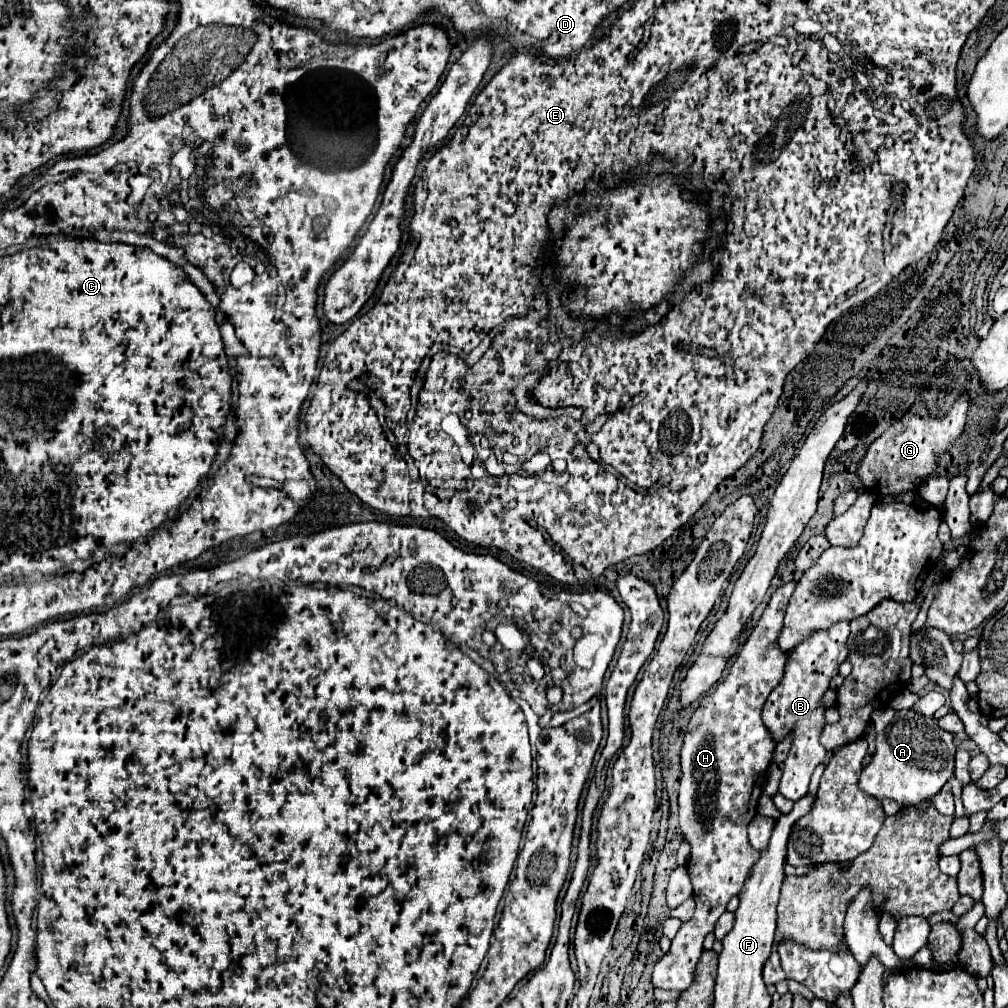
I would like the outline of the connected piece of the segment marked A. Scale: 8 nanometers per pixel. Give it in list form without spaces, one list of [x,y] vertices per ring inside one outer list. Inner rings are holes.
[[[882,708],[876,710],[876,714],[872,714],[872,724],[876,728],[876,754],[872,756],[872,762],[866,766],[866,770],[862,770],[860,774],[860,788],[878,798],[892,798],[898,804],[918,804],[928,796],[934,796],[942,790],[942,786],[948,782],[948,778],[954,774],[954,754],[956,754],[956,746],[954,746],[954,738],[950,732],[942,730],[934,718],[930,716],[920,716],[914,710],[892,710],[892,708]]]

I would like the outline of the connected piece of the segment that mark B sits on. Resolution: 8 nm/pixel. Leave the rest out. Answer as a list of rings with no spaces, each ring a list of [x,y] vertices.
[[[836,622],[830,630],[816,630],[806,642],[800,642],[790,650],[790,662],[786,662],[786,674],[782,676],[782,686],[776,686],[762,708],[762,722],[770,730],[770,736],[777,743],[782,742],[788,734],[794,734],[788,758],[784,760],[782,778],[778,784],[778,794],[788,800],[798,800],[806,794],[810,776],[818,764],[824,762],[826,750],[820,746],[818,738],[822,728],[826,726],[822,706],[822,696],[830,688],[830,680],[838,674],[840,664],[848,658],[848,640],[850,624]]]

